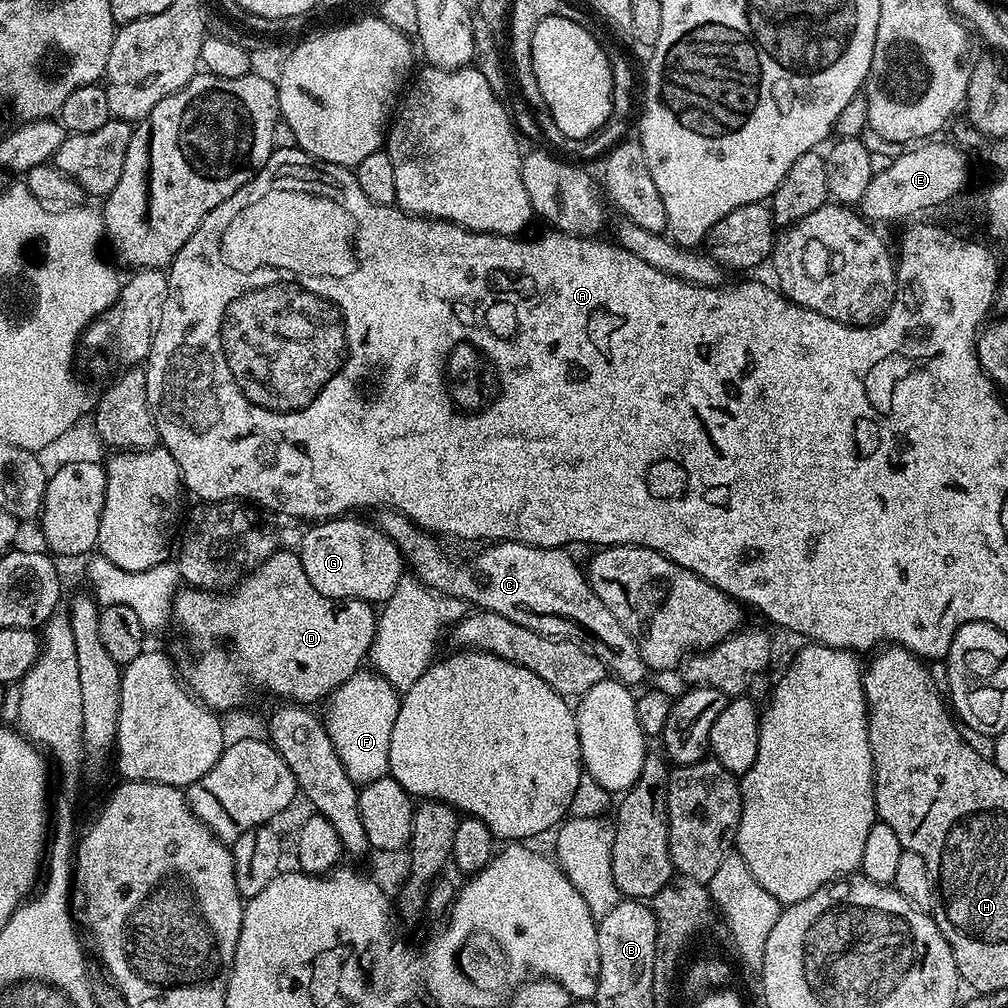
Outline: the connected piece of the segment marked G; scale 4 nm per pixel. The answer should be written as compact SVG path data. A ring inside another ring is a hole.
M333 518L322 520L311 525L312 528L300 540L298 555L310 586L331 600L366 600L373 606L383 605L384 601L394 594L394 586L406 575L406 561L400 555L398 546L375 523L367 524L364 520L352 518Z

